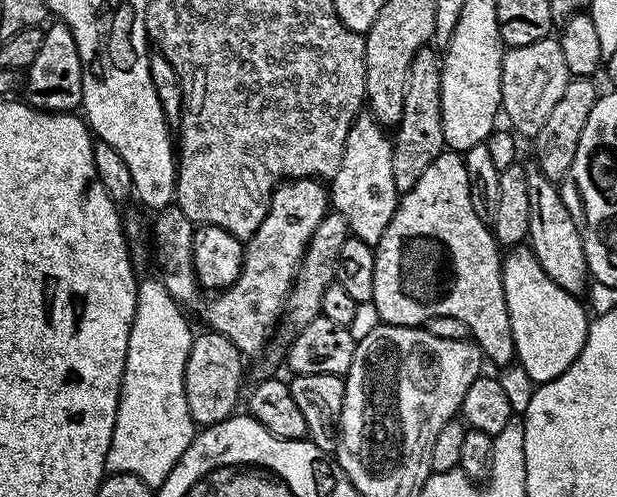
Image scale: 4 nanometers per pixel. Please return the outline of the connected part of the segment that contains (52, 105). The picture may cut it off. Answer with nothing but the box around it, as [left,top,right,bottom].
[24,21,86,115]

